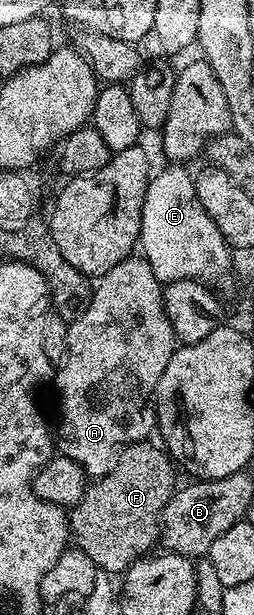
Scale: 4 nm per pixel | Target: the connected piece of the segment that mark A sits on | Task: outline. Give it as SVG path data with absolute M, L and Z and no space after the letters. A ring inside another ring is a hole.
M130 257L122 261L119 265L115 265L115 269L111 269L107 272L106 275L100 276L96 280L93 295L89 298L89 304L87 305L87 309L84 311L83 314L77 316L76 319L72 320L69 323L69 328L67 329L67 349L65 350L65 355L61 359L59 366L56 368L55 371L55 379L57 375L57 403L61 406L61 436L58 434L55 439L55 447L60 454L66 455L67 458L70 458L71 461L77 462L81 467L84 468L86 476L89 477L100 477L106 475L109 472L110 467L113 466L115 462L115 456L120 452L122 447L127 447L131 443L139 443L150 438L149 435L152 433L154 434L155 431L155 411L154 408L151 406L151 400L157 394L157 386L159 385L159 377L163 377L163 369L167 369L167 361L171 361L171 357L173 356L175 350L175 336L173 334L173 330L171 329L171 321L167 317L167 313L165 312L165 292L163 290L163 284L160 279L155 277L155 273L151 269L151 265L149 262L146 261L144 257Z

